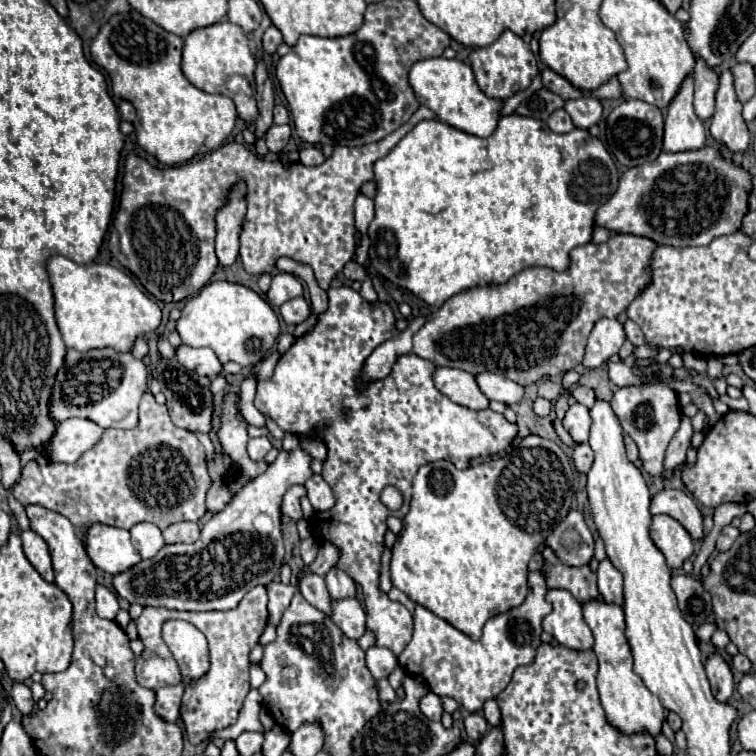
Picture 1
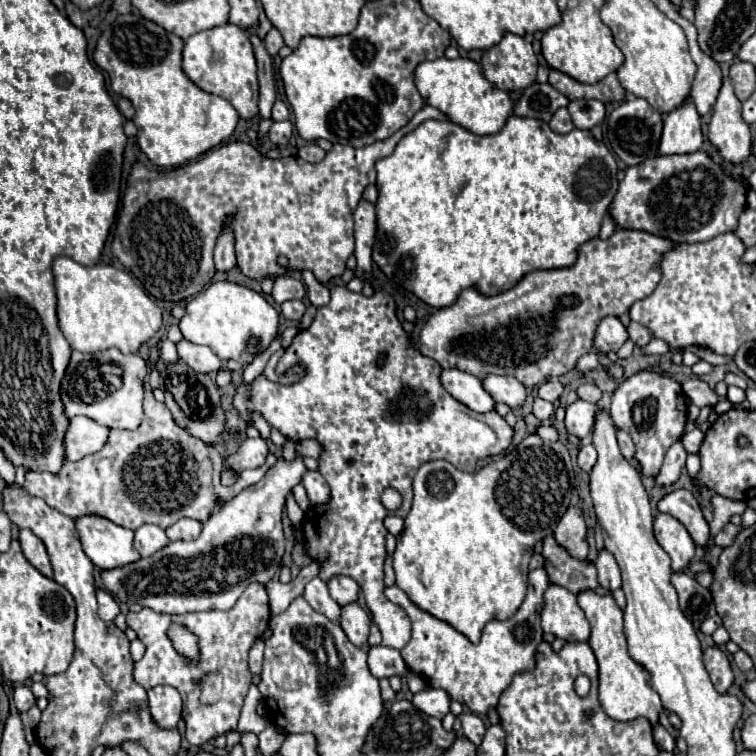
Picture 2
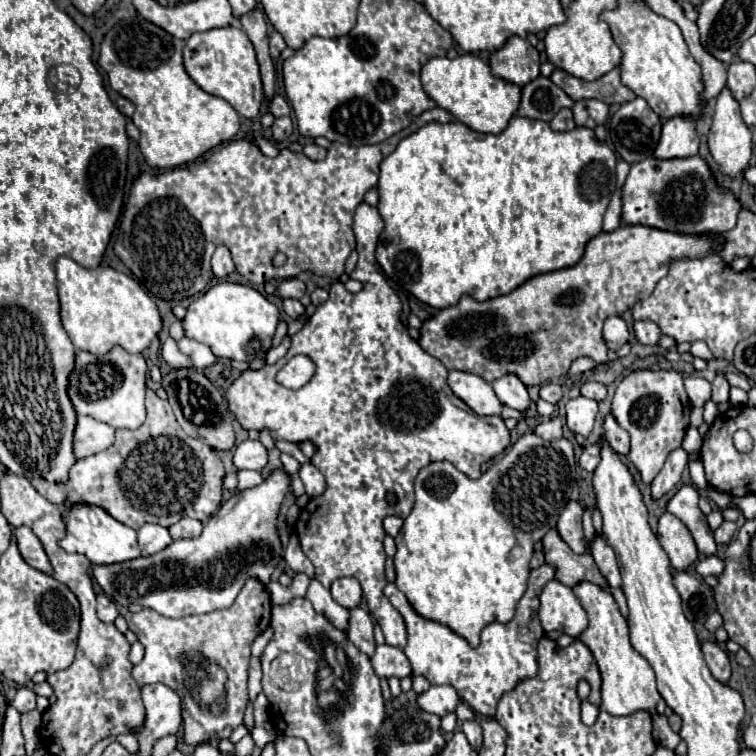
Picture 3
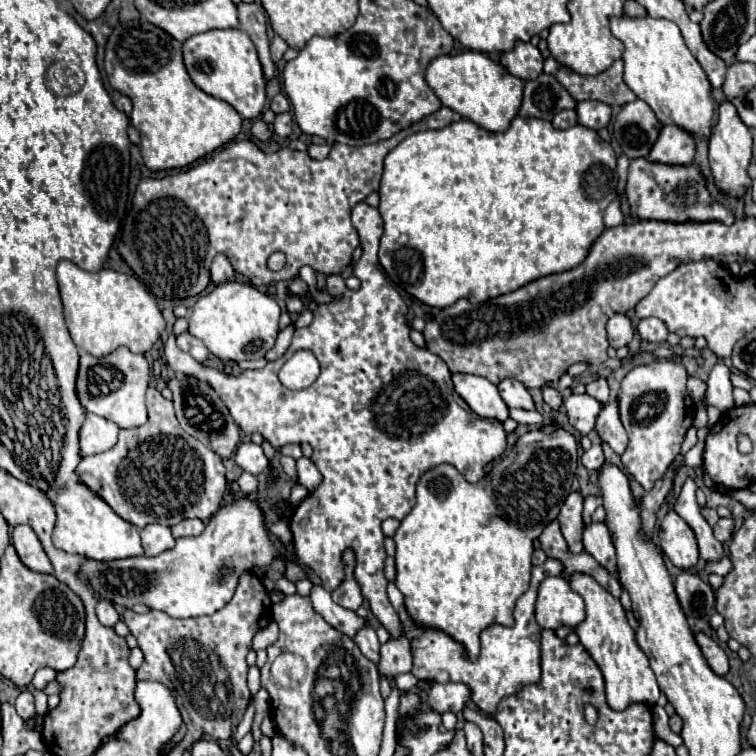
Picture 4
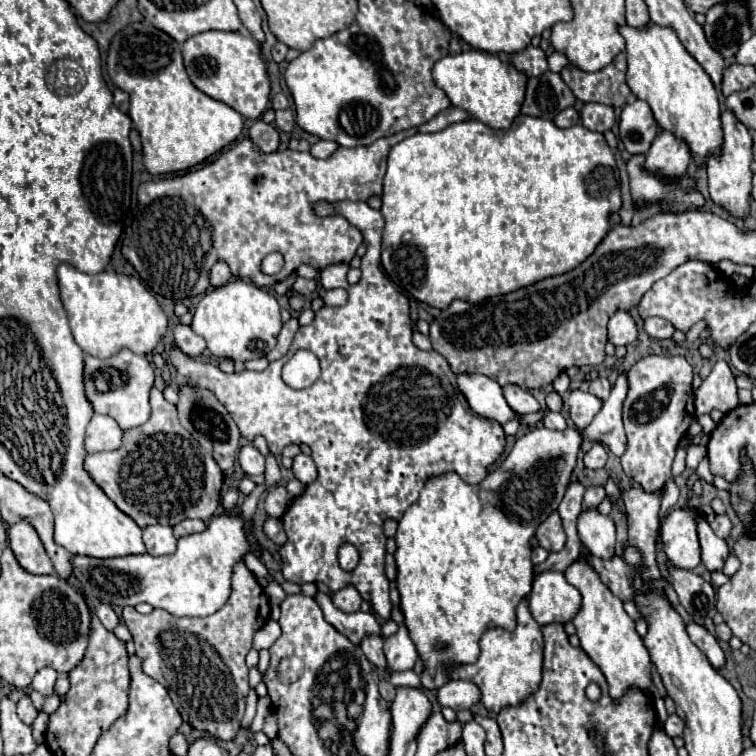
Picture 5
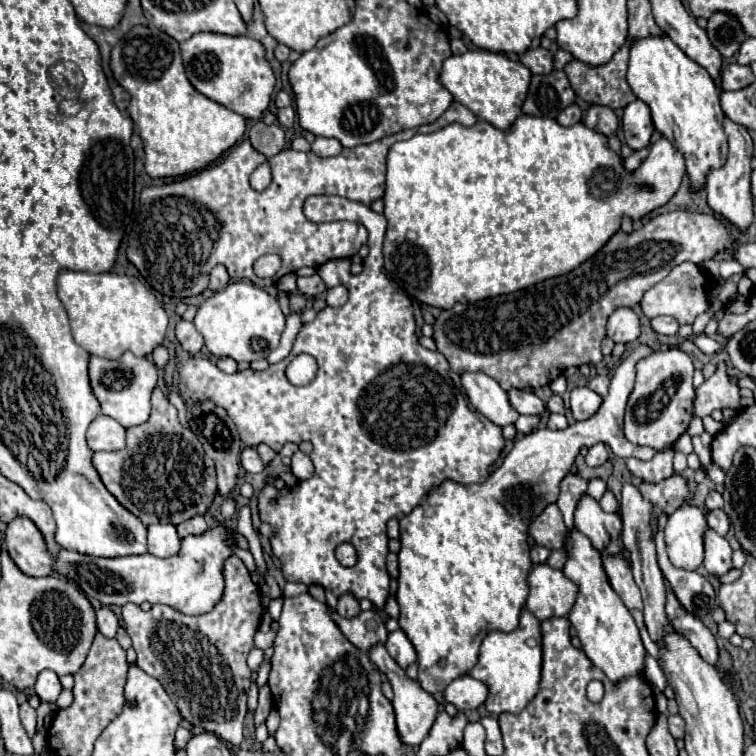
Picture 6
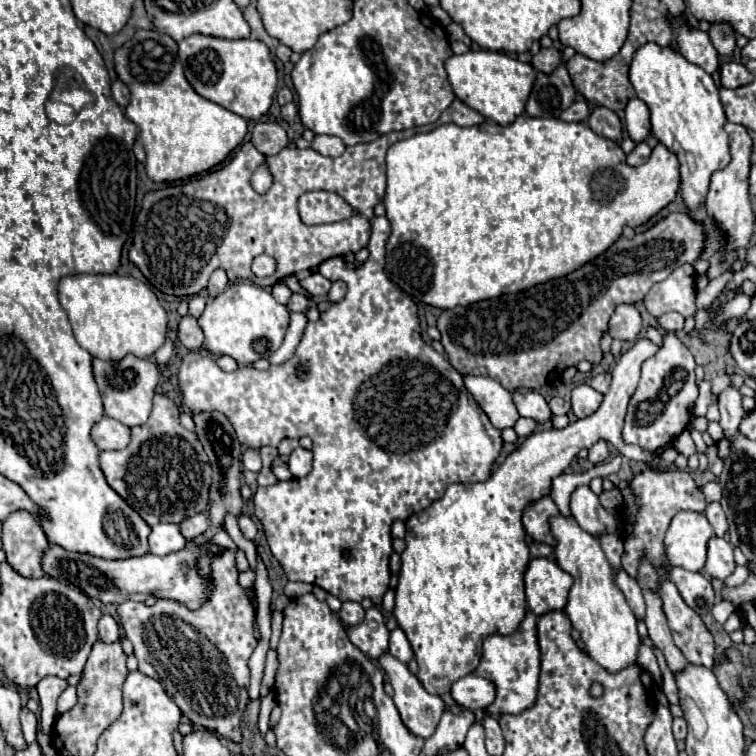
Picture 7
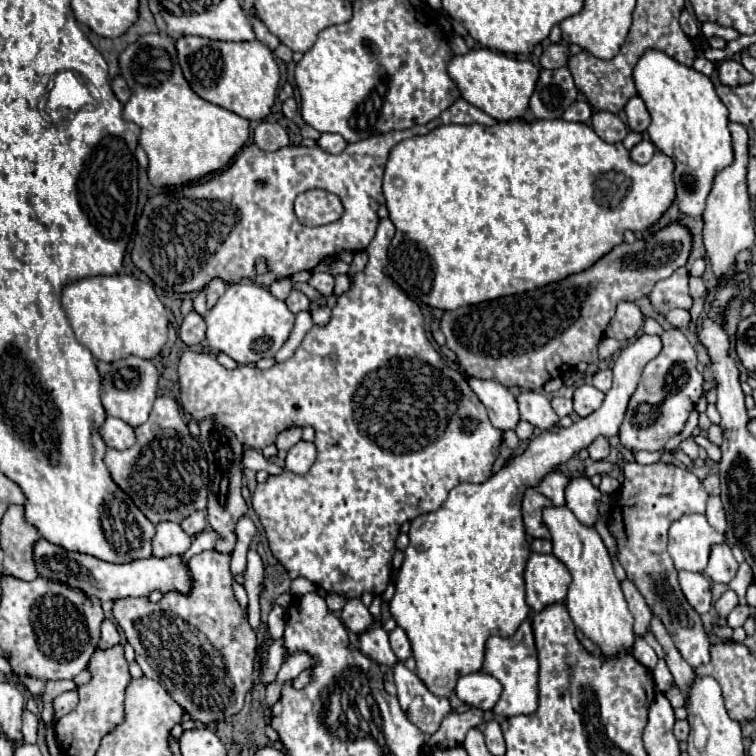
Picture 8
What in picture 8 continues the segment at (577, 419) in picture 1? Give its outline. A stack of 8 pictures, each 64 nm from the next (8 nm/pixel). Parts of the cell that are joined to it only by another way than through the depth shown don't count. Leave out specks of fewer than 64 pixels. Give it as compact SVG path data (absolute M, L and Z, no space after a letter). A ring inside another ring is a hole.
M590 384L578 386L574 390L574 412L580 418L584 418L584 416L592 414L594 410L598 410L600 404L602 404L602 400L604 400L604 392L592 388Z

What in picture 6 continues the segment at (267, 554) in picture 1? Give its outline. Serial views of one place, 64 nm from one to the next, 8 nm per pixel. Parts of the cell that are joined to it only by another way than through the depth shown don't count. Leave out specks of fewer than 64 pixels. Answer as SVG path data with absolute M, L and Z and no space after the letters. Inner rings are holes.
M224 522L216 524L214 528L206 530L204 534L198 536L186 536L182 540L182 548L178 554L168 556L168 558L156 558L152 554L142 554L142 556L122 556L122 558L96 558L96 556L86 556L86 554L78 554L78 552L68 552L62 550L60 556L54 560L54 572L64 574L68 578L72 578L90 600L98 600L104 606L116 604L116 606L124 606L128 602L132 604L142 604L142 602L150 602L150 604L166 604L182 614L188 616L200 616L210 612L224 594L224 562L228 560L228 556L234 554L234 530L228 528Z

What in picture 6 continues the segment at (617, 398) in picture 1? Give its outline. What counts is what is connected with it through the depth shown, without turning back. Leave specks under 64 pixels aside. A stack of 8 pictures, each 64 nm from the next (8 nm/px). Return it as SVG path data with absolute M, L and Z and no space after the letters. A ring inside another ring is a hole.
M678 348L654 352L636 364L636 382L626 404L624 432L632 444L656 450L656 455L649 461L641 461L634 457L626 459L629 472L642 481L658 483L674 473L674 442L686 432L694 414L692 374L694 364L690 356Z

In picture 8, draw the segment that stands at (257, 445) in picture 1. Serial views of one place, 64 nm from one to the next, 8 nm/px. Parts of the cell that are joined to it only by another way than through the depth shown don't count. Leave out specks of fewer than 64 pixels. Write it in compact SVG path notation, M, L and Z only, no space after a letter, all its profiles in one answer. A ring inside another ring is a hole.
M248 448L248 450L244 452L244 460L242 460L242 464L244 464L245 468L254 470L254 472L258 472L258 470L265 470L270 475L278 475L284 471L283 467L268 462L268 460L262 456L262 452L252 450L252 448Z

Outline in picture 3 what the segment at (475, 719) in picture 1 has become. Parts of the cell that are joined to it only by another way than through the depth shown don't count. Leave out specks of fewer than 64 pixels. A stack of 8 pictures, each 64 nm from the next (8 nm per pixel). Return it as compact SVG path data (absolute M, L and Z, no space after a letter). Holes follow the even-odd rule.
M466 720L462 724L462 732L466 734L472 748L480 750L480 746L482 746L482 726L480 726L480 722L478 720Z

